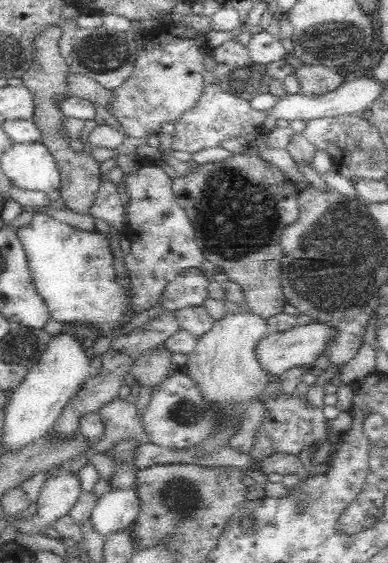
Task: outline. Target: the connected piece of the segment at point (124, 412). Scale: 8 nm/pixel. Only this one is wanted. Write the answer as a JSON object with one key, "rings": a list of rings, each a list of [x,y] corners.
{"rings":[[[115,398],[113,402],[103,405],[98,413],[105,425],[103,436],[92,444],[90,450],[81,455],[87,457],[89,453],[109,451],[117,441],[123,439],[135,439],[139,444],[149,442],[144,433],[142,415],[137,413],[135,405],[129,404],[128,401]]]}

